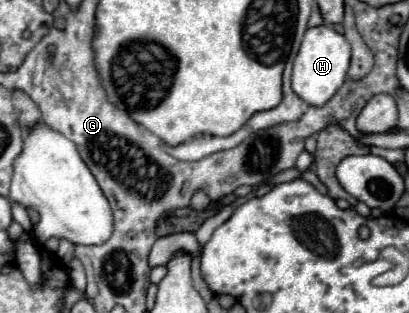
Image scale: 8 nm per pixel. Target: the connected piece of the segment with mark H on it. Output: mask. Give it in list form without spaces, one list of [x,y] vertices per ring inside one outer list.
[[[330,25],[312,27],[306,31],[300,51],[294,59],[292,89],[296,91],[296,95],[300,95],[300,99],[304,99],[304,103],[312,107],[322,107],[346,81],[348,65],[350,65],[350,43],[344,39],[344,35],[336,33]]]

